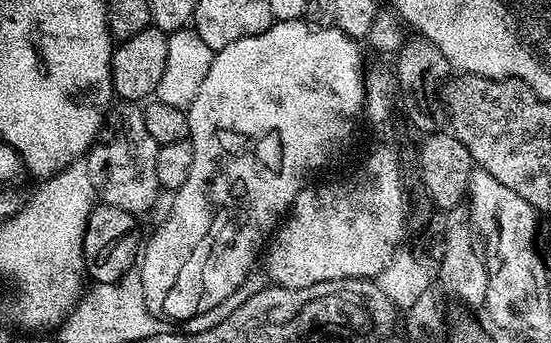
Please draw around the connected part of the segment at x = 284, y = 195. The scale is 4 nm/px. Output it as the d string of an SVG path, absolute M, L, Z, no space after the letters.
M302 18L272 22L269 29L245 37L241 41L233 41L233 45L225 45L225 49L215 52L215 60L213 65L209 65L205 81L201 81L201 89L197 89L197 97L193 97L190 107L186 108L191 130L190 141L193 145L193 166L189 169L189 178L185 180L185 185L181 185L181 189L174 192L172 199L175 200L171 203L171 212L168 213L167 220L152 233L148 243L146 240L141 251L141 262L137 267L141 279L140 287L144 291L149 313L162 321L182 321L195 314L204 313L205 310L212 309L213 305L220 304L229 293L233 293L233 289L237 289L237 285L249 278L252 274L251 266L255 263L255 250L264 246L263 234L266 231L274 232L291 210L291 202L308 182L307 170L310 169L311 163L329 162L331 154L350 137L351 130L355 127L355 118L364 114L367 89L363 55L359 52L360 44L334 25L310 27L303 22Z

